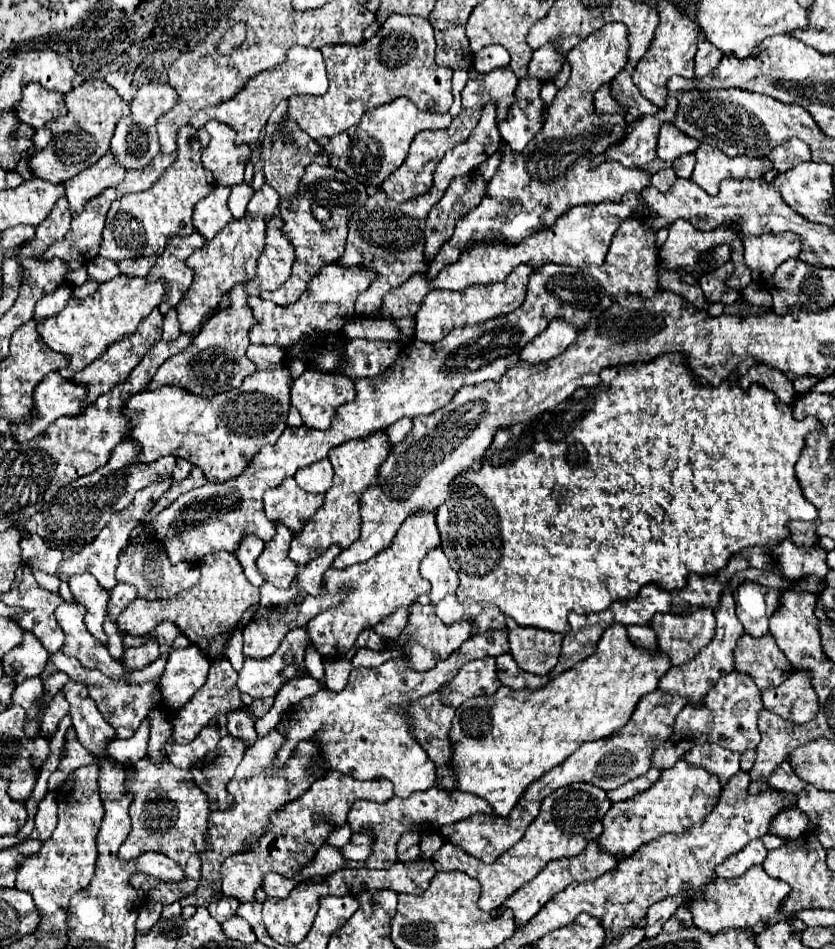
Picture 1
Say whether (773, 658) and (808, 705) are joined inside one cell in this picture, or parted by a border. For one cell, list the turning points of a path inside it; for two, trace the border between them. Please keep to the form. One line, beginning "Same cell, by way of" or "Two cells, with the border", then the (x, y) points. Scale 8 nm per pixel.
Two cells, with the border (761, 690), (778, 687), (778, 685), (781, 685), (788, 679), (793, 670)

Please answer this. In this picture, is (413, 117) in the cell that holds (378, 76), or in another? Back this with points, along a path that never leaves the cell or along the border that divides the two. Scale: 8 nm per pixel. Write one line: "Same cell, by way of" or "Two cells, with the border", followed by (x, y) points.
Two cells, with the border (351, 128), (360, 123), (368, 109), (387, 105), (400, 97), (410, 99), (418, 109), (428, 113), (444, 114), (448, 112)

